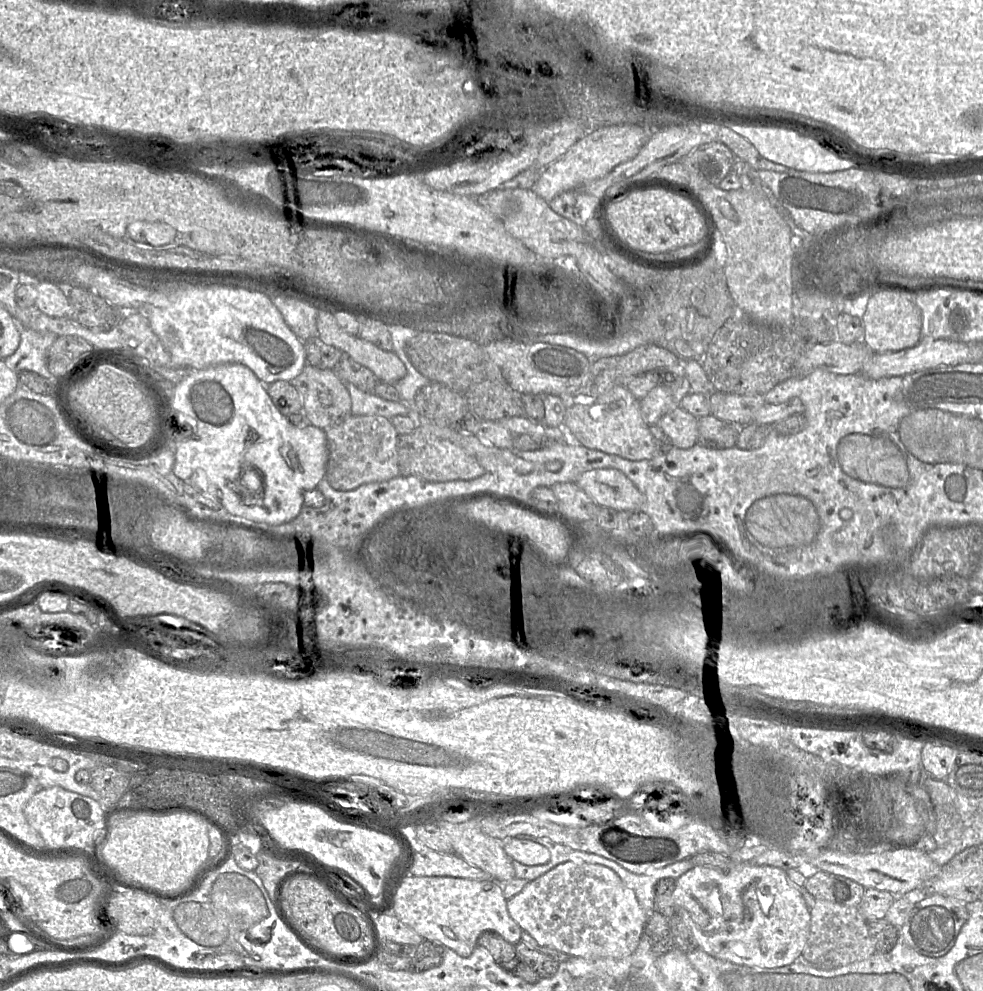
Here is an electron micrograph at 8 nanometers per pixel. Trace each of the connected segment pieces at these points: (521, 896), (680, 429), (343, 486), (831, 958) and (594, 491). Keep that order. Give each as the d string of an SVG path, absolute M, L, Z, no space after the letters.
M571 861L527 883L520 893L507 900L507 909L512 919L540 946L585 959L620 959L631 955L647 923L635 892L613 870Z
M680 406L667 412L657 424L669 440L669 445L681 449L698 442L698 419Z
M351 416L326 432L329 460L326 478L336 490L350 491L361 485L390 480L400 475L397 443L399 434L391 420L382 416Z
M816 900L810 909L811 923L801 959L822 968L832 969L869 958L876 952L875 940L868 931L868 922L858 907L844 907L826 900Z
M593 469L583 473L577 485L600 507L617 511L640 511L645 496L620 470Z

